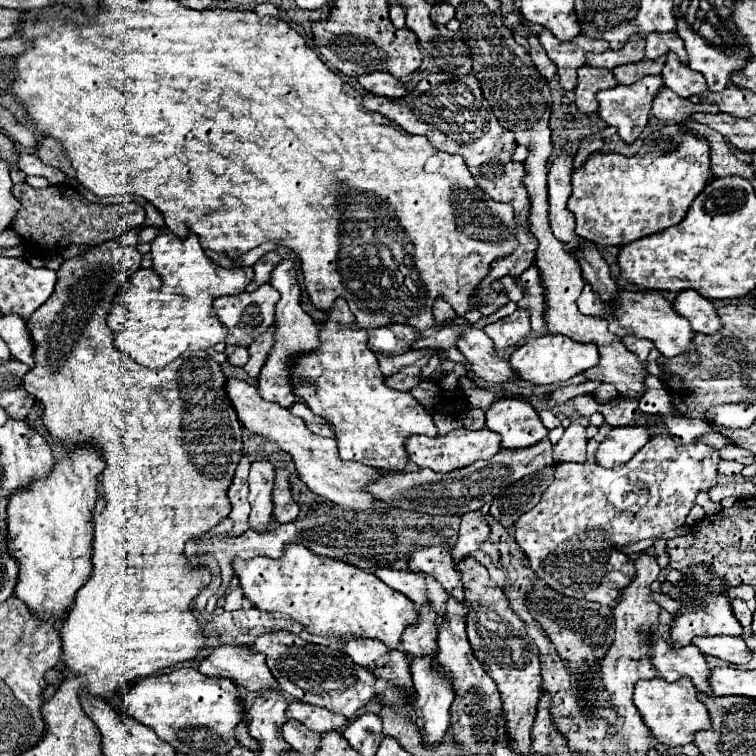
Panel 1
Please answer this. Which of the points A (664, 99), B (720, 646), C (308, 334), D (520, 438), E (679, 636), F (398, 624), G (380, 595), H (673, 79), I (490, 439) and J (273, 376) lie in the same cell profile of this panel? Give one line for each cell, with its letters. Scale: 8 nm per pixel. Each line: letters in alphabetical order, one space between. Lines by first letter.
A
B
C J
D
E
F G
H
I

